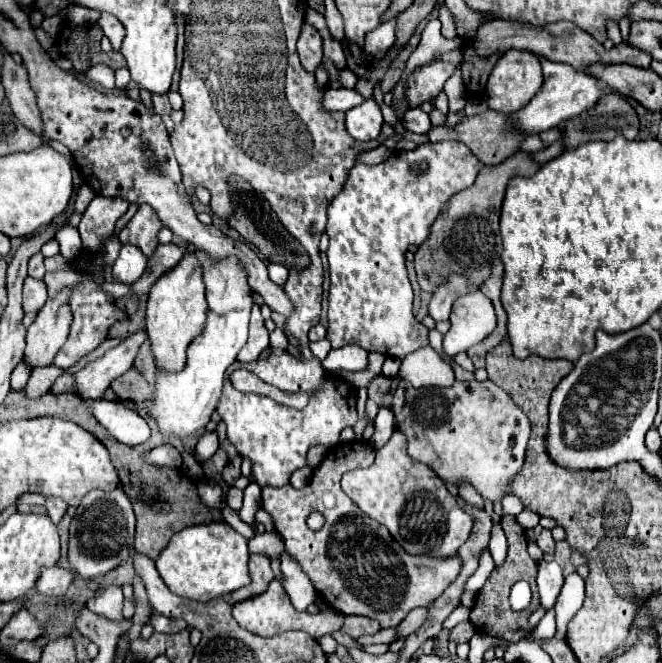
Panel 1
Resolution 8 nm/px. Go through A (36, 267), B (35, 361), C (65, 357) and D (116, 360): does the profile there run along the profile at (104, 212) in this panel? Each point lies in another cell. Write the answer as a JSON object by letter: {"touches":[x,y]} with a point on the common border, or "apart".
{"A":"apart","B":"apart","C":{"touches":[99,246]},"D":"apart"}

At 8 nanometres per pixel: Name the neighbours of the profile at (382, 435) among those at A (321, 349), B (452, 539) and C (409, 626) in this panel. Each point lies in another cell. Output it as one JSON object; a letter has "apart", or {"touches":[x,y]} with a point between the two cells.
{"A":"apart","B":{"touches":[387,440]},"C":"apart"}

